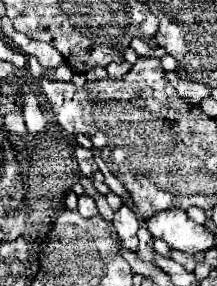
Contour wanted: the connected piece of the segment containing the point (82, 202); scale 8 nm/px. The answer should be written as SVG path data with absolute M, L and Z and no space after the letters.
M84 193L82 197L78 197L78 213L80 213L82 217L96 217L96 215L98 215L96 203L92 201L90 195Z

